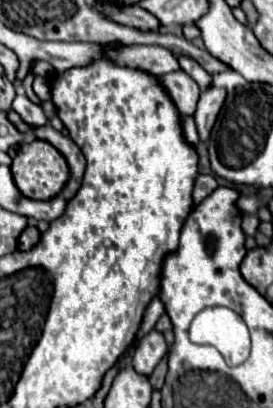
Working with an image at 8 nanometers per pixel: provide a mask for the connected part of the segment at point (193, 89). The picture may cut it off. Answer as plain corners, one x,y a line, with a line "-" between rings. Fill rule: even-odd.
182,70
162,76
160,82
164,84
164,88
166,88
168,96
172,98
172,102
176,104
178,112
194,116
194,110
196,110
196,104
200,98
200,86

